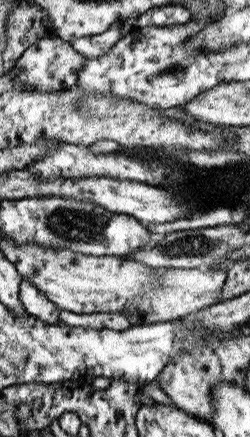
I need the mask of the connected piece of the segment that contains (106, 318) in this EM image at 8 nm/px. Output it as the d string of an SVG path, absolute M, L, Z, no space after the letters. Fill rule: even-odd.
M59 310L60 320L63 325L80 326L84 328L92 328L92 330L130 330L132 325L130 321L119 312L104 312L98 314L75 314L69 310Z

